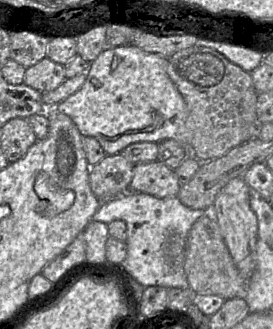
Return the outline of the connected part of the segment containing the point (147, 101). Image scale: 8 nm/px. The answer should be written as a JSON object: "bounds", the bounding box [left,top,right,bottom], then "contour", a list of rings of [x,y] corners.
{"bounds":[56,45,192,155],"contour":[[[133,45],[102,51],[90,63],[82,87],[56,108],[69,116],[84,137],[95,138],[106,155],[116,155],[133,143],[173,139],[191,154],[192,132],[186,128],[188,109],[167,74],[168,58]]]}

